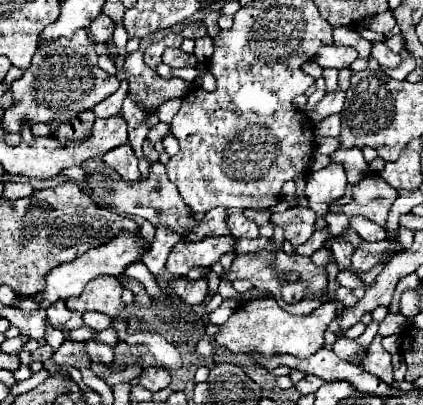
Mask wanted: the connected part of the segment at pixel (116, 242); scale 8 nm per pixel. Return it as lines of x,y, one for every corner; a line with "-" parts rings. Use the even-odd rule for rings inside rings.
124,233
124,235
118,235
116,239
112,239
110,243
104,243
88,253
84,253
82,257
74,259
72,263
66,263
66,265
60,265
60,267
54,267
48,275
46,275
46,291
42,293
42,309
50,307
52,303
56,301
64,301
68,297
80,297
80,293
84,291
86,283
100,277
100,275
110,275
110,277
120,277
122,271
140,261
140,255
148,249
150,245
138,235
138,233

